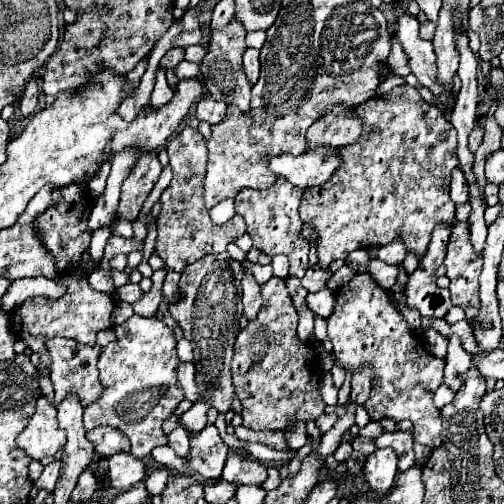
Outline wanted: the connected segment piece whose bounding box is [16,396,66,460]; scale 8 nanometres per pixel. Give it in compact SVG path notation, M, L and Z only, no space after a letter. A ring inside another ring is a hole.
M42 396L36 402L36 412L28 420L28 426L18 434L16 444L32 456L32 460L42 460L44 456L54 456L64 446L64 440L64 430L58 428L56 420L56 408Z

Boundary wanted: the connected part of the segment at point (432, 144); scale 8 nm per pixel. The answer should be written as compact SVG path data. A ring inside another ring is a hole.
M402 84L384 96L370 98L356 106L356 116L364 120L364 134L354 144L338 148L338 156L342 158L338 170L324 184L308 188L300 202L302 222L314 226L318 234L318 266L326 272L334 260L344 260L358 248L374 250L394 242L396 238L402 238L408 252L422 258L428 250L434 228L438 224L450 224L456 210L448 192L450 172L458 166L456 130L436 106L424 102L414 86Z

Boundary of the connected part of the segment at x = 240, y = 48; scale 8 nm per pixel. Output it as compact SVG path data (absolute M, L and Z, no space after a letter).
M232 20L224 30L212 32L210 52L200 62L200 72L202 72L200 76L202 76L202 82L206 84L208 94L214 100L226 102L228 106L238 106L244 114L248 114L250 112L250 90L252 90L252 86L250 86L250 82L242 70L242 54L246 50L244 36L246 36L246 30L240 28L240 24L236 24L236 20Z

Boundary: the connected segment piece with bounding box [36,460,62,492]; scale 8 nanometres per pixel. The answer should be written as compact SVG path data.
M54 460L52 464L44 466L44 472L42 472L42 476L36 480L36 488L44 488L44 490L52 492L54 484L56 484L56 480L58 480L60 466L62 466L62 462L60 462L60 460Z

